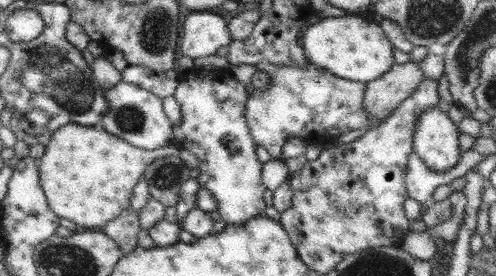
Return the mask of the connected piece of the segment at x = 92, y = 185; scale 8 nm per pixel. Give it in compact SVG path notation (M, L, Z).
M67 123L52 133L48 145L45 145L43 156L37 159L37 167L41 187L44 190L48 205L59 218L69 219L76 225L81 225L88 229L100 229L105 223L116 219L122 211L129 207L134 187L136 187L139 179L144 176L146 167L150 163L156 158L176 156L178 153L179 148L176 145L147 150L134 147L131 143L108 133L100 126Z

